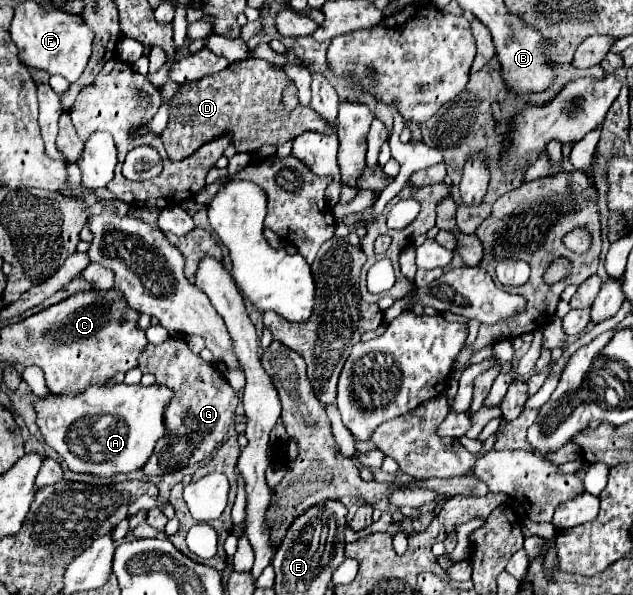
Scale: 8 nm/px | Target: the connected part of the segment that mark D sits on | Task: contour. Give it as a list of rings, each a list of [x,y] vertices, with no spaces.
[[[248,58],[230,64],[218,74],[182,84],[170,100],[168,124],[160,134],[168,156],[172,160],[184,160],[186,156],[192,156],[202,144],[226,134],[232,134],[236,152],[256,152],[264,144],[280,146],[308,130],[334,134],[336,128],[328,128],[328,124],[324,124],[320,116],[312,112],[312,108],[298,104],[292,116],[276,112],[276,108],[280,108],[280,96],[286,82],[288,76],[284,70],[276,72],[266,60]]]

